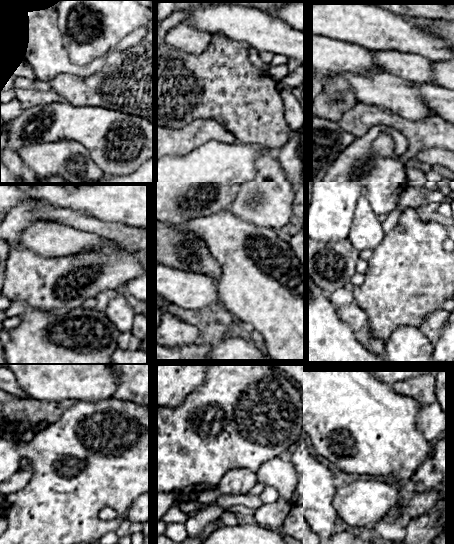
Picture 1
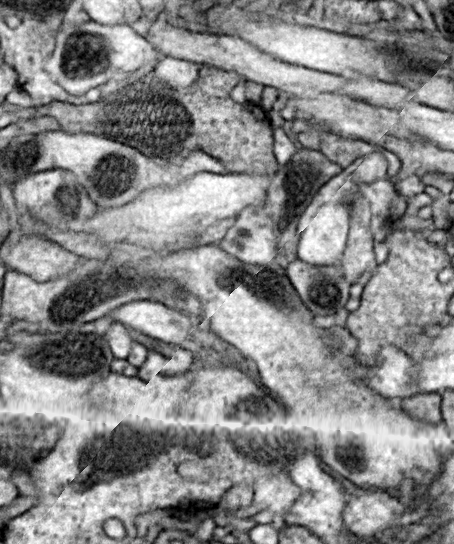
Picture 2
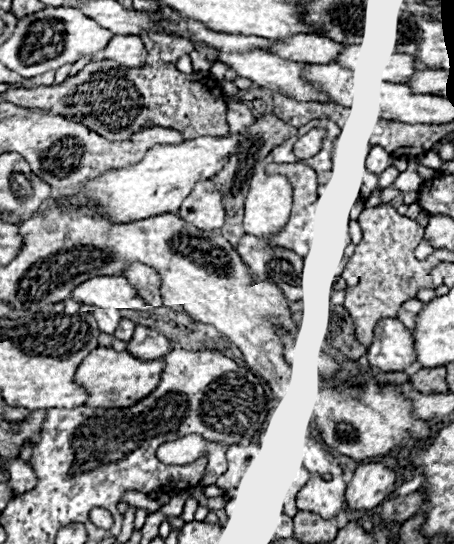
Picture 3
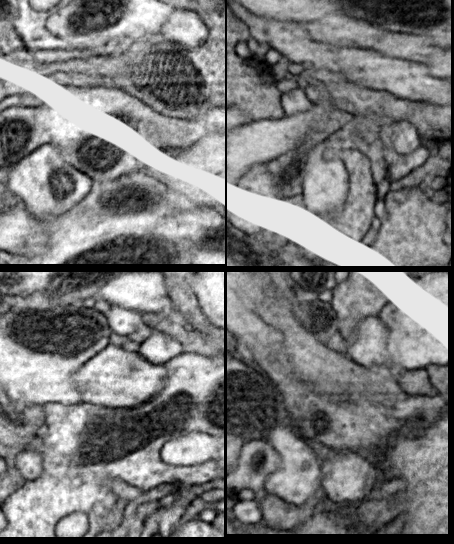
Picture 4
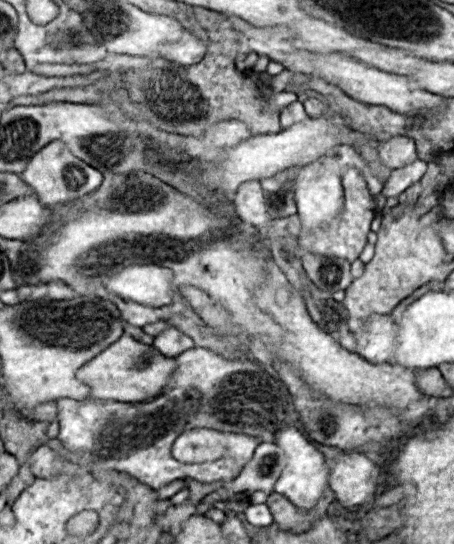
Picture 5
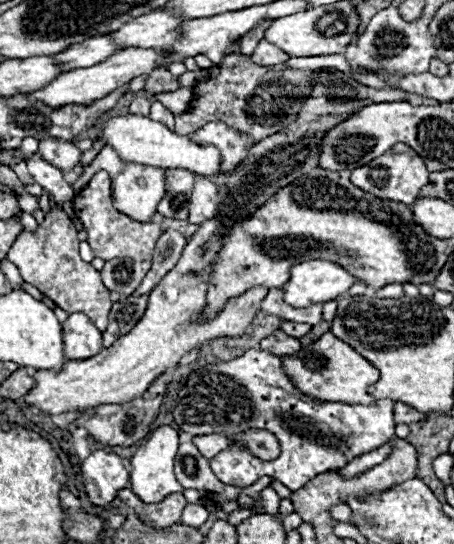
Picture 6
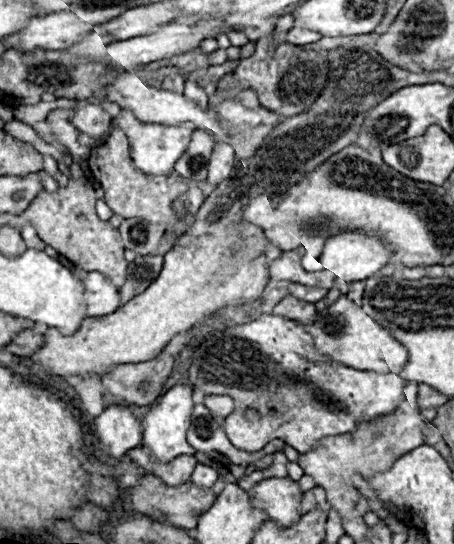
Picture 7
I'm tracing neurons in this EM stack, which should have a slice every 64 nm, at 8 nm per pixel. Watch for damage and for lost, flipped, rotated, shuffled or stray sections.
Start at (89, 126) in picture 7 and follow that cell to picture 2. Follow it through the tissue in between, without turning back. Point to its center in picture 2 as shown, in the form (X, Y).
(409, 187)

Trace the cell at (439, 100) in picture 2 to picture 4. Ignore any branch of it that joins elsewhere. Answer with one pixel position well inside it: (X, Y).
(408, 47)

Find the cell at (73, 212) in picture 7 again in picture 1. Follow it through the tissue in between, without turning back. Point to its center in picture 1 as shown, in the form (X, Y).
(410, 275)

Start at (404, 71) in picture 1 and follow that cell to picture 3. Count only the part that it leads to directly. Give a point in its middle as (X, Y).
(314, 49)

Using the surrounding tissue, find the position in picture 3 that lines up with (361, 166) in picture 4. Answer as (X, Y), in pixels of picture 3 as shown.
(304, 178)

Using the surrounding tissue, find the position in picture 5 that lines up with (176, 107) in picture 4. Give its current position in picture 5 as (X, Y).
(173, 123)

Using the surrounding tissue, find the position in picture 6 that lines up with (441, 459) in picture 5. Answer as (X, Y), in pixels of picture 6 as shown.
(12, 459)

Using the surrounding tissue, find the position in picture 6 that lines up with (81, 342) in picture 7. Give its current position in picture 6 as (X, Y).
(68, 383)

